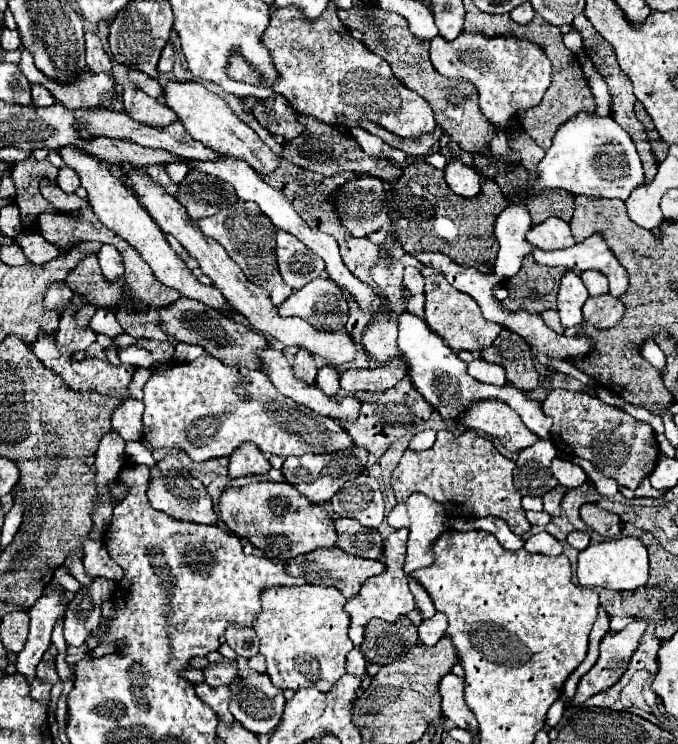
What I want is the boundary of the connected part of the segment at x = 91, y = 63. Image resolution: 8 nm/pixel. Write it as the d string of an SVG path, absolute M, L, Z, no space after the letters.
M85 31L85 47L87 47L87 67L95 73L109 73L111 75L111 59L103 51L101 41L95 33Z

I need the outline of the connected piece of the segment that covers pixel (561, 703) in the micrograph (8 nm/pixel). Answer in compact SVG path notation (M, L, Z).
M561 695L561 697L551 705L551 709L549 709L549 713L547 713L547 725L555 727L555 725L561 721L565 707L567 707L567 697Z

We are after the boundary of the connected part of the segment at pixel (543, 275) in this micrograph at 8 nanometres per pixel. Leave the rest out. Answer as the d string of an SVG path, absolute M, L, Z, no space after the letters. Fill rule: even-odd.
M527 255L523 261L521 271L511 277L505 285L509 289L509 297L503 305L509 311L529 311L529 313L543 313L547 309L557 309L557 291L561 277L569 269L565 267L547 267L535 263L533 255ZM537 291L539 299L531 299L531 293Z

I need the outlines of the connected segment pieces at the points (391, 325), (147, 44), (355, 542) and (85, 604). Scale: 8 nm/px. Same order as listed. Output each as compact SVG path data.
M375 319L361 333L361 347L369 353L369 359L375 363L385 363L401 357L399 347L395 343L397 327L395 319Z
M131 1L123 11L119 11L113 19L109 31L109 47L115 61L123 63L129 69L143 71L157 79L157 61L169 39L169 31L173 27L173 11L169 1Z
M337 519L335 527L339 549L363 559L379 559L383 555L383 539L379 531L363 527L357 519Z
M97 577L89 587L83 587L75 599L67 605L65 615L65 641L71 647L81 647L91 631L101 621L101 603L103 599L109 599L113 593L115 583L111 579Z

